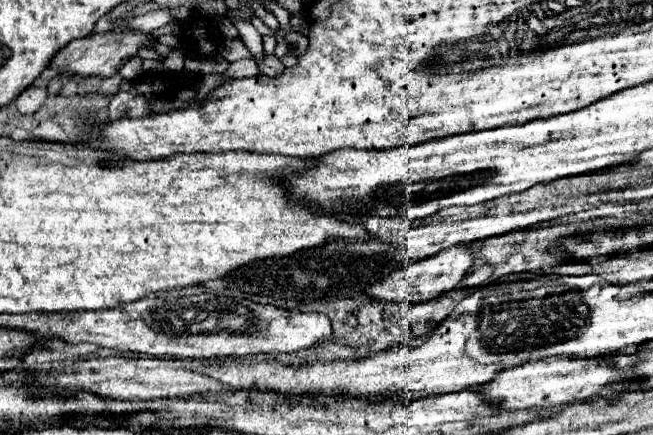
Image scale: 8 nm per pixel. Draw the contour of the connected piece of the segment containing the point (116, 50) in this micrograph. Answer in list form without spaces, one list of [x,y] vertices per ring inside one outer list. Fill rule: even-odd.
[[[105,32],[105,34],[91,34],[85,38],[77,38],[73,42],[69,42],[65,48],[61,48],[49,68],[59,70],[59,74],[71,74],[71,76],[79,76],[79,78],[87,78],[87,76],[99,76],[99,78],[111,78],[119,72],[119,68],[125,64],[127,58],[135,56],[137,50],[141,46],[147,46],[153,38],[141,32]]]

